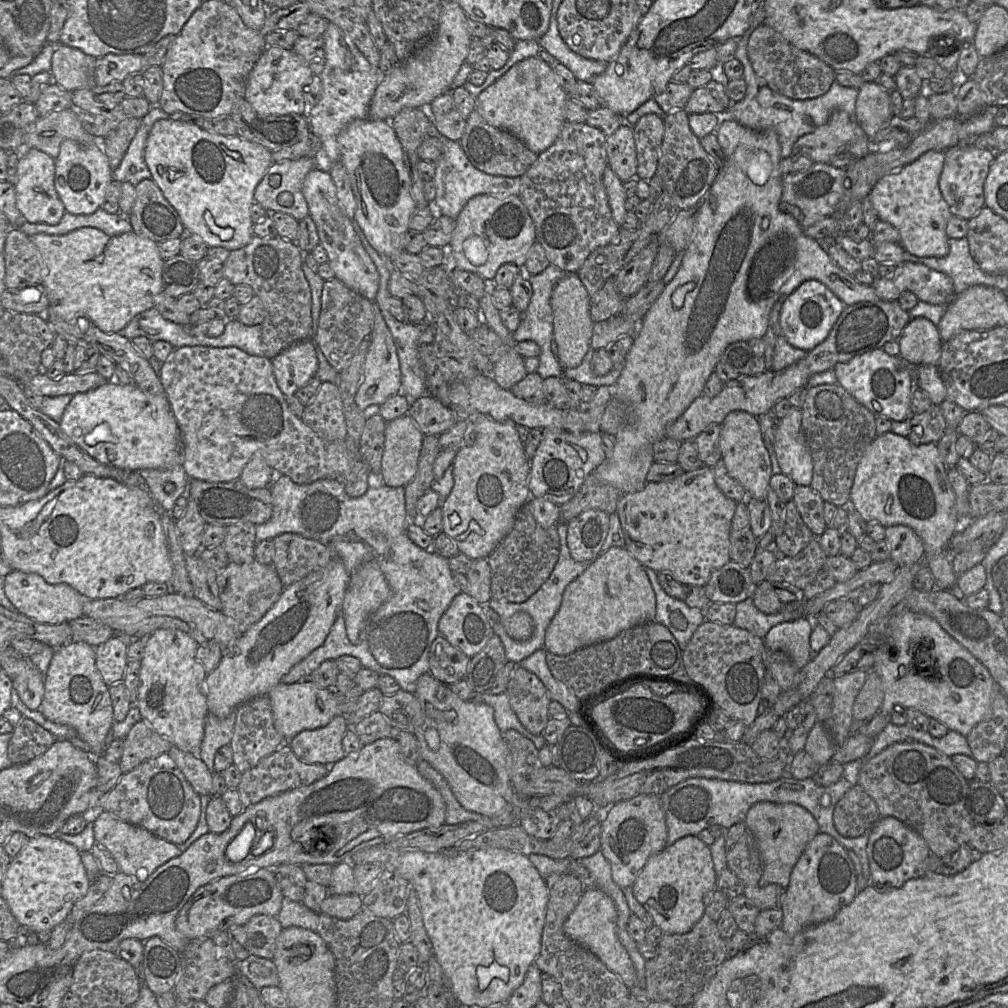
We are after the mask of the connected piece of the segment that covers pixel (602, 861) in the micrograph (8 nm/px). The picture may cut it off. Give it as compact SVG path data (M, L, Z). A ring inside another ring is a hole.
M601 850L592 856L577 859L591 875L592 885L604 891L615 903L617 909L617 934L622 945L627 950L636 969L639 987L646 989L645 963L640 954L637 943L627 930L631 910L628 906L624 891L613 880L611 865Z

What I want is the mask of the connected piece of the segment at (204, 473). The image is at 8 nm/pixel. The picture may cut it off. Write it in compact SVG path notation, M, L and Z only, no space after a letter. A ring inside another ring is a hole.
M182 346L174 348L169 357L163 362L160 379L172 412L179 425L183 444L183 465L190 479L199 479L207 482L230 482L238 480L244 466L250 458L253 455L260 455L277 475L287 476L296 484L310 484L320 479L334 479L346 483L355 462L362 460L359 445L351 443L349 437L345 440L333 441L323 439L303 423L302 419L291 412L285 396L275 380L272 362L267 357L250 355L237 347Z

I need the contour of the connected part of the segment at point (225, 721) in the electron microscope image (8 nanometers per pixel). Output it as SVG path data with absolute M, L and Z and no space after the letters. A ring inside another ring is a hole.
M236 710L225 718L208 713L205 721L204 737L197 756L214 774L214 758L216 752L224 745L230 744L236 720Z

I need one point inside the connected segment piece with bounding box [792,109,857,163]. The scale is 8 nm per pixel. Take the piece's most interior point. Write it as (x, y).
(832, 138)

